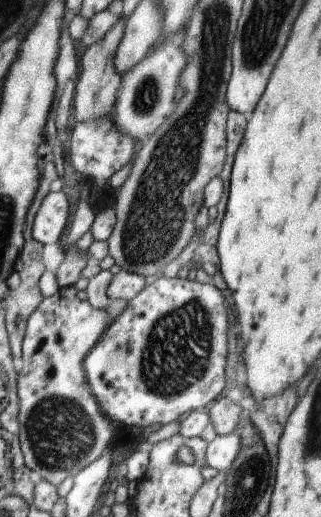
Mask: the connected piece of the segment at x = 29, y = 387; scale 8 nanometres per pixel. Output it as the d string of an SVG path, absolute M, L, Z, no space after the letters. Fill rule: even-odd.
M75 286L46 298L29 319L20 374L21 444L30 468L55 486L100 459L118 431L118 423L104 413L87 370L87 357L112 323L106 308L96 309L86 290Z

